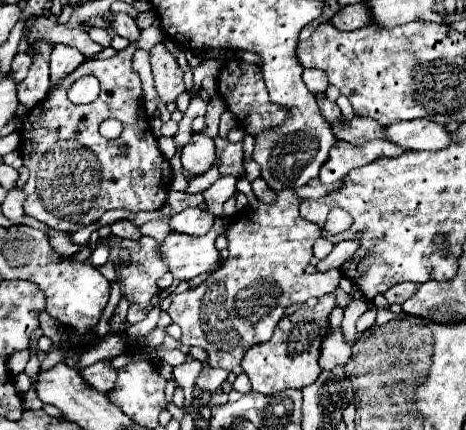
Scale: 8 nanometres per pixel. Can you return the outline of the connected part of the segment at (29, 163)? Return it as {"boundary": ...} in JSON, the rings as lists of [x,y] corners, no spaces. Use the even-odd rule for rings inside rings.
{"boundary":[[[132,45],[124,51],[118,51],[112,59],[86,59],[78,65],[70,75],[66,75],[58,85],[50,87],[44,101],[34,105],[24,115],[24,123],[20,129],[20,145],[18,153],[24,159],[24,165],[30,169],[30,179],[24,185],[26,201],[24,201],[24,213],[46,223],[52,229],[58,231],[78,231],[90,223],[96,223],[106,211],[114,209],[126,209],[126,211],[154,211],[160,209],[166,203],[168,197],[168,185],[172,181],[172,169],[166,161],[166,157],[158,151],[156,137],[150,131],[148,115],[144,111],[144,97],[140,87],[140,77],[132,69],[132,55],[136,49]],[[94,75],[100,79],[102,91],[98,99],[90,105],[74,105],[68,101],[66,91],[68,87],[84,77]],[[104,119],[118,119],[124,125],[124,131],[118,139],[104,139],[98,133],[98,127]],[[120,145],[128,145],[130,153],[120,155]]]}

